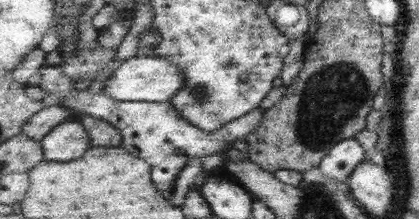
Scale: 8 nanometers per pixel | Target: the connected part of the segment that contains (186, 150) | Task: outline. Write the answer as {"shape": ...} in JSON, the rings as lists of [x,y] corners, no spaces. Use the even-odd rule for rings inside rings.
{"shape":[[[43,64],[40,68],[39,87],[51,95],[60,97],[59,104],[73,113],[83,113],[96,119],[103,119],[115,126],[122,136],[122,148],[131,155],[146,159],[152,167],[152,180],[161,192],[176,189],[176,182],[189,162],[196,157],[226,153],[233,147],[236,139],[246,139],[263,122],[266,110],[255,108],[243,118],[231,121],[227,126],[211,134],[179,117],[178,109],[169,102],[124,102],[117,101],[103,91],[98,94],[75,89],[75,80],[69,77],[62,67]]]}

